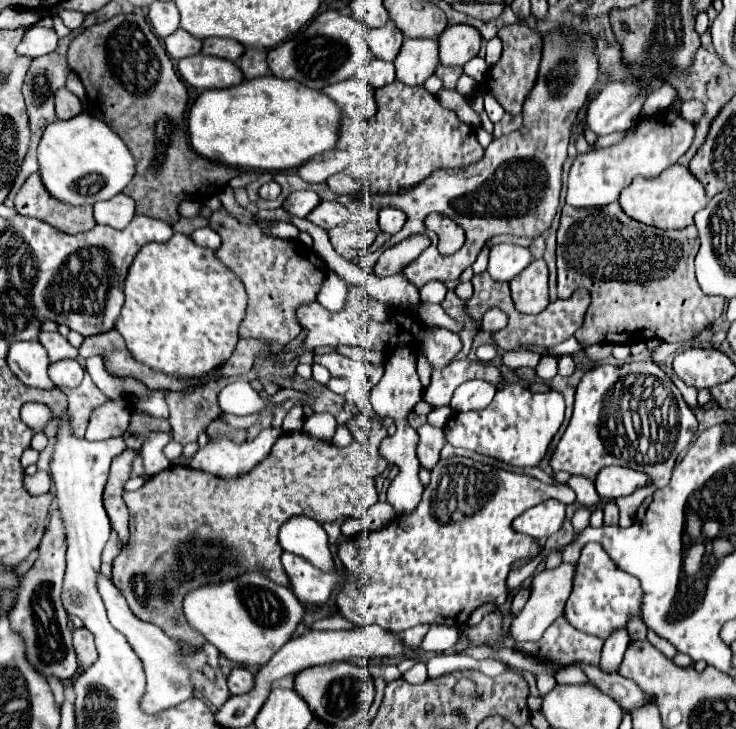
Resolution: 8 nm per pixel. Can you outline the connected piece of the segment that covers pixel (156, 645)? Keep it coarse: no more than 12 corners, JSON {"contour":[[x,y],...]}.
{"contour":[[102,572],[98,592],[112,626],[144,664],[144,712],[194,694],[180,644],[136,618]]}

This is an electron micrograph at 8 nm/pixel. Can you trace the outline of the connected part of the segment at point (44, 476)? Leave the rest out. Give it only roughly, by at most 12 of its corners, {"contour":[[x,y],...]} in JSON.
{"contour":[[38,470],[24,476],[24,488],[32,496],[50,490],[50,474]]}

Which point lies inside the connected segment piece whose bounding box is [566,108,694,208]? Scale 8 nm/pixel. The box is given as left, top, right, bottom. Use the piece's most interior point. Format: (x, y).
(597, 178)

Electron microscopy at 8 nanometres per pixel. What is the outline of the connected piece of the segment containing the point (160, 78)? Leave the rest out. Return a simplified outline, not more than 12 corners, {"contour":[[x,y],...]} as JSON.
{"contour":[[144,14],[80,32],[68,66],[130,148],[136,214],[176,224],[238,168],[192,152],[188,92]]}

